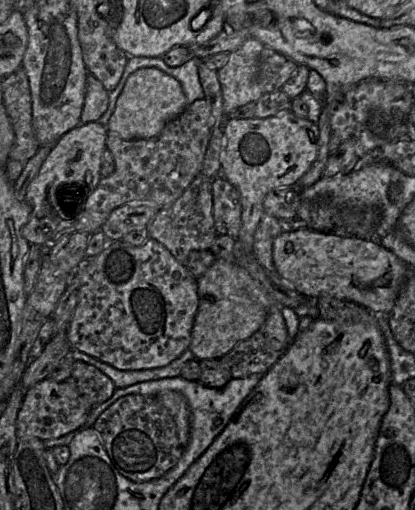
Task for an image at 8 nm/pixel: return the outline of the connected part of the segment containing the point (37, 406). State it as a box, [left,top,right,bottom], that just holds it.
[16,377,91,441]

